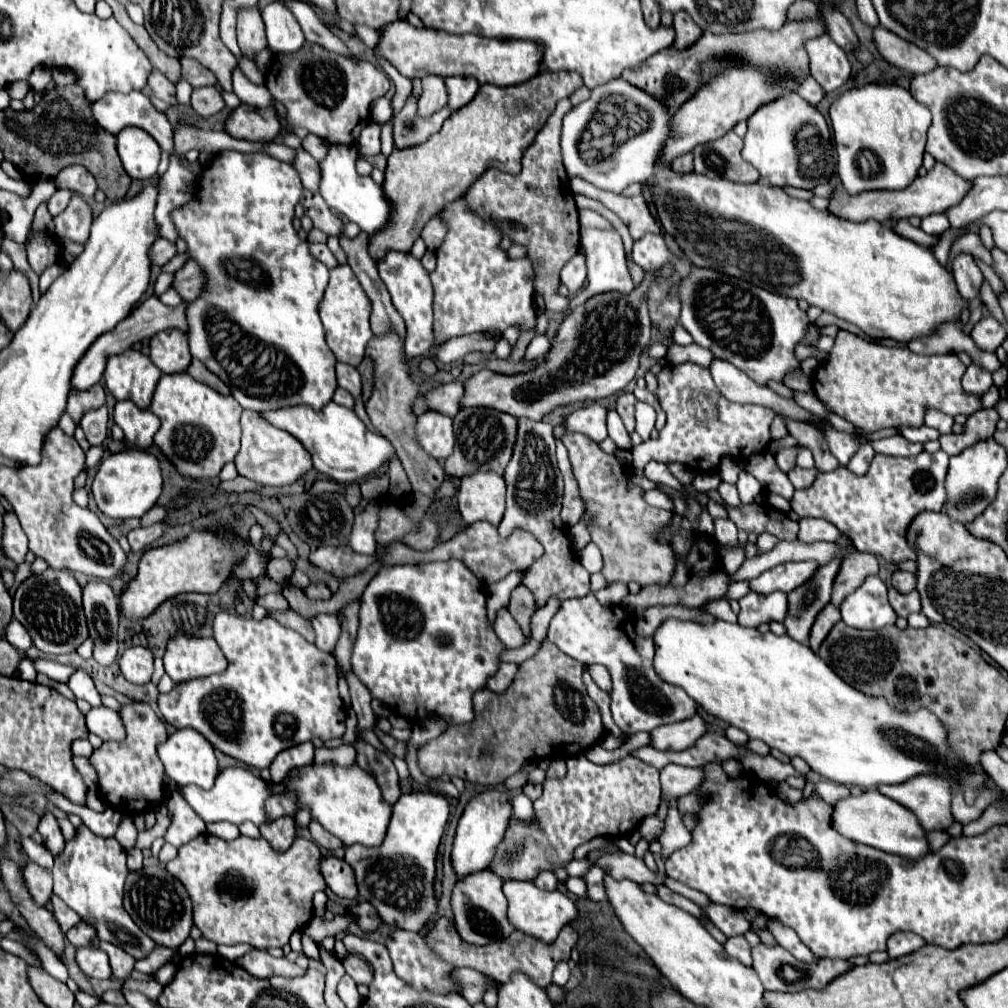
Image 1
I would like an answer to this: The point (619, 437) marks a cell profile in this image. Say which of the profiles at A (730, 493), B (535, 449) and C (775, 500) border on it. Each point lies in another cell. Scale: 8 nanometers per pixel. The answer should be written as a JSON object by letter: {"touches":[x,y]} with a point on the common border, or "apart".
{"A":"apart","B":"apart","C":"apart"}

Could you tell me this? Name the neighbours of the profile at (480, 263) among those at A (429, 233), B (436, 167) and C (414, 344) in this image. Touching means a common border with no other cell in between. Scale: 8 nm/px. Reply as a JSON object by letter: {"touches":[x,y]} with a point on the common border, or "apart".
{"A":{"touches":[445,233]},"B":{"touches":[449,203]},"C":{"touches":[432,307]}}

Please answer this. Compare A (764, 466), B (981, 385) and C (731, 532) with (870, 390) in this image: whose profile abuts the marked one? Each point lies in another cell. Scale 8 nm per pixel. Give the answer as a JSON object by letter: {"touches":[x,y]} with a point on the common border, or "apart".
{"A":"apart","B":{"touches":[962,386]},"C":"apart"}

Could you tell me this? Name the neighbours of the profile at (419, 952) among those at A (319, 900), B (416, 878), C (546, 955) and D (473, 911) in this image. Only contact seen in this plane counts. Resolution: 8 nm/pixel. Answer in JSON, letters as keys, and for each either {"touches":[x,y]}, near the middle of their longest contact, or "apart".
{"A":"apart","B":{"touches":[406,929]},"C":{"touches":[435,952]},"D":"apart"}

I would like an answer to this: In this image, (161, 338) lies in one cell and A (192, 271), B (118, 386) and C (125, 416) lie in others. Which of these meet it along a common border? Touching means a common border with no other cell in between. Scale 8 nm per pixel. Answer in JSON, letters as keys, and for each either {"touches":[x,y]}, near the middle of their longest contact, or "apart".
{"A":"apart","B":{"touches":[154,364]},"C":"apart"}

